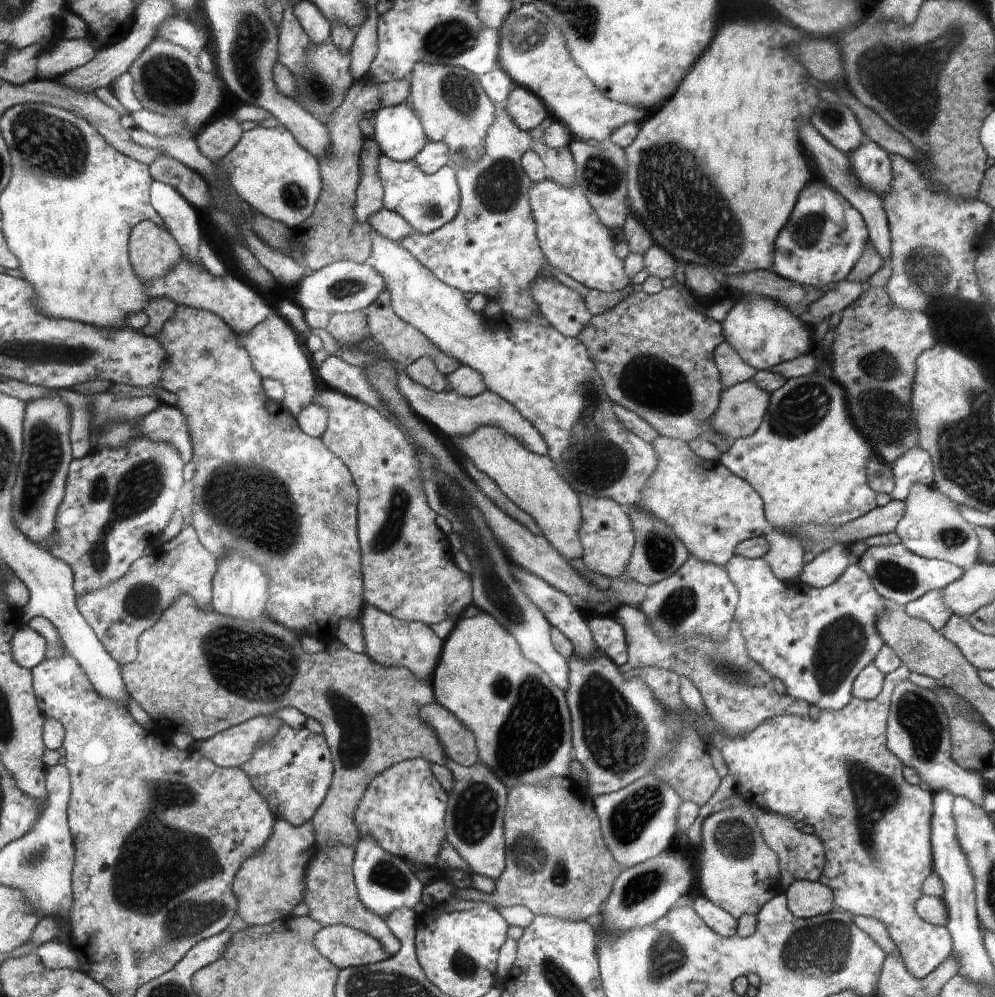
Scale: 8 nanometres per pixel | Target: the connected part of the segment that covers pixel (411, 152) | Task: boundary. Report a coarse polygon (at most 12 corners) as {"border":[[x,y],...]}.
{"border":[[410,99],[380,109],[374,140],[395,161],[430,141]]}

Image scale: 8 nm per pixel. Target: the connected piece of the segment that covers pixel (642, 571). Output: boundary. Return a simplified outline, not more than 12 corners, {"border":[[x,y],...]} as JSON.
{"border":[[649,510],[627,512],[635,545],[624,574],[647,587],[692,555]]}

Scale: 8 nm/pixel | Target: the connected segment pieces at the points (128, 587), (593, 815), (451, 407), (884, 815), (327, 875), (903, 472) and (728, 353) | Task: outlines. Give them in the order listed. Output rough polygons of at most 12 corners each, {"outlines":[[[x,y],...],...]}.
{"outlines":[[[187,519],[76,604],[122,667],[176,600],[212,609],[217,558]],[[568,775],[508,790],[506,866],[455,901],[586,921],[625,868]],[[396,365],[412,409],[447,438],[503,428],[532,453],[547,441],[515,405],[486,389],[437,393]],[[896,685],[732,735],[747,806],[810,824],[835,908],[918,979],[953,952],[915,911],[932,791],[887,745]],[[320,847],[304,902],[323,926],[343,924],[396,954],[402,940],[359,897],[355,849]],[[919,444],[891,467],[892,499],[914,485],[934,486],[931,456]],[[728,341],[719,344],[715,363],[724,388],[749,381],[758,369]]]}

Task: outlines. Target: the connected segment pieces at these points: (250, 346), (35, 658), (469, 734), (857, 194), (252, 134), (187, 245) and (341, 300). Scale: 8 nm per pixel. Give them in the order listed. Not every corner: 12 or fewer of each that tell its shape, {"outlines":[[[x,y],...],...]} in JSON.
{"outlines":[[[280,314],[267,316],[246,345],[261,378],[282,381],[293,417],[317,389],[310,359]],[[26,626],[11,640],[15,659],[32,670],[46,659],[46,637]],[[437,703],[423,708],[448,758],[479,761],[475,734]],[[816,128],[800,138],[820,178],[863,215],[869,240],[887,259],[889,224],[881,198],[853,173],[847,154]],[[282,126],[222,158],[238,198],[299,227],[323,190],[316,156]],[[154,181],[151,204],[183,249],[201,264],[195,209],[169,184]],[[336,261],[305,275],[302,310],[351,313],[385,291],[368,262]]]}

